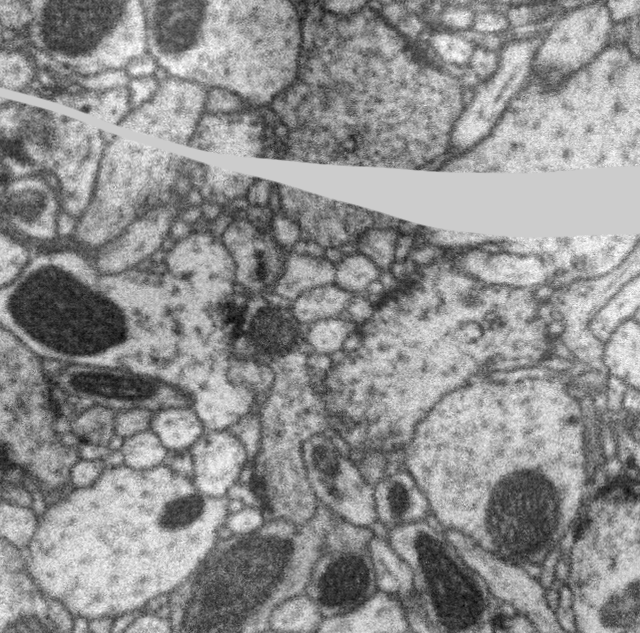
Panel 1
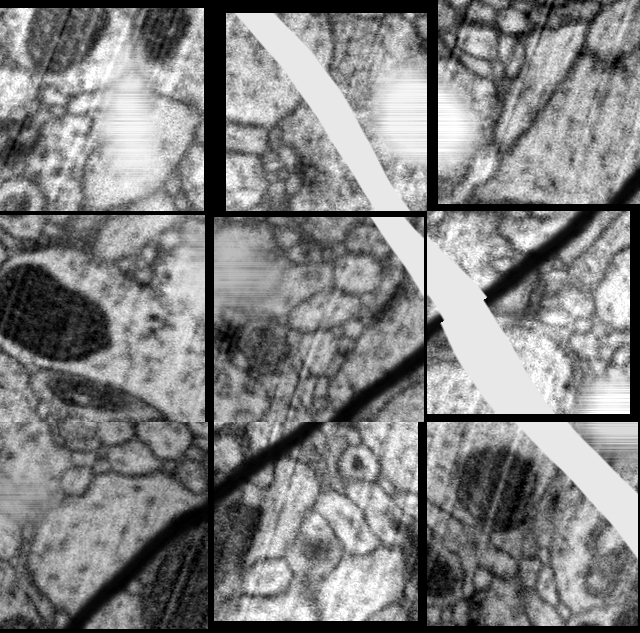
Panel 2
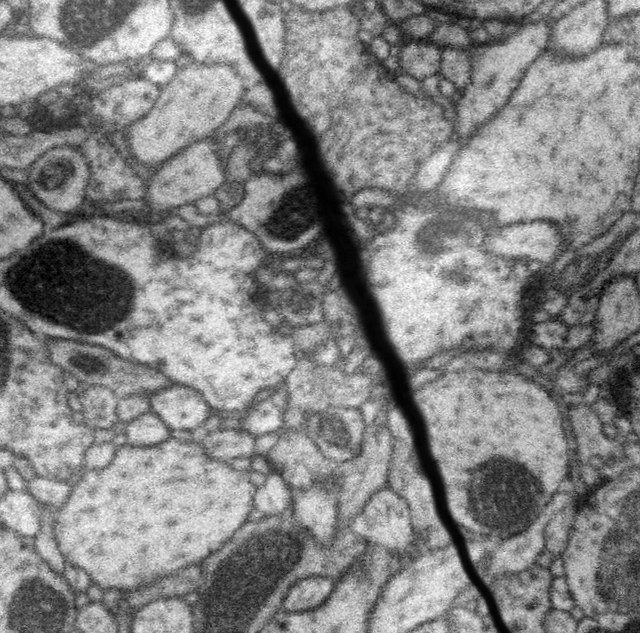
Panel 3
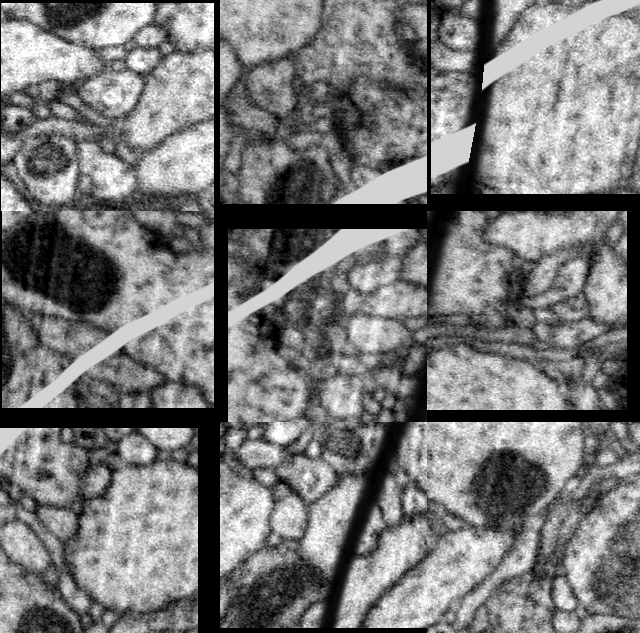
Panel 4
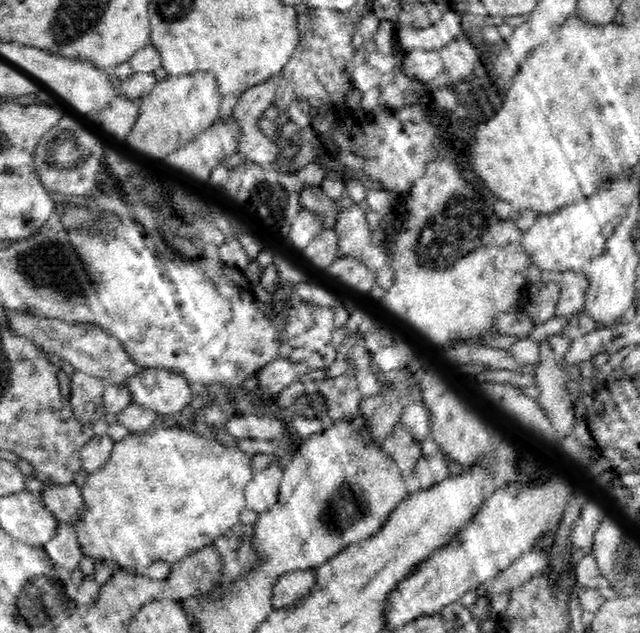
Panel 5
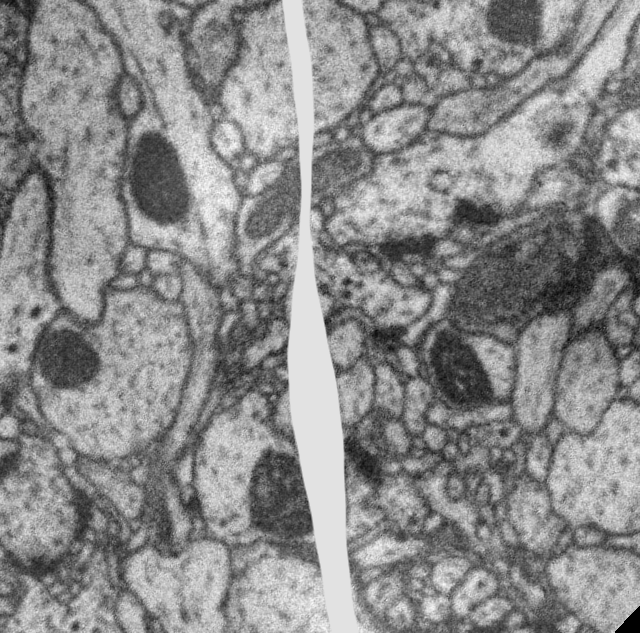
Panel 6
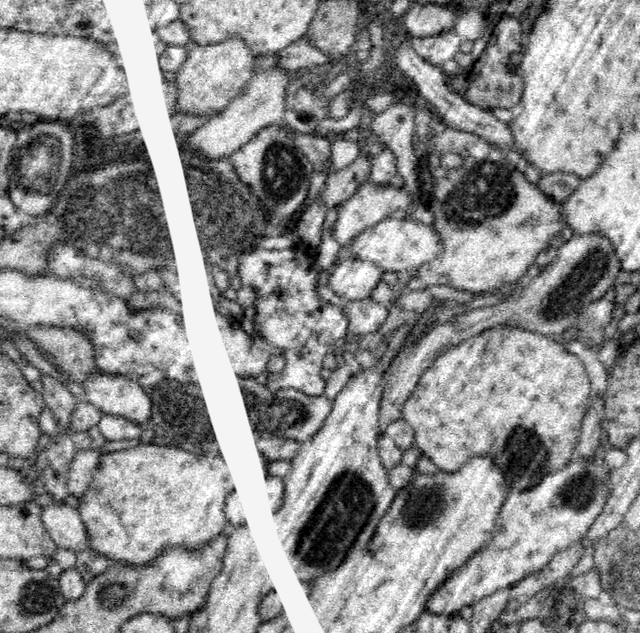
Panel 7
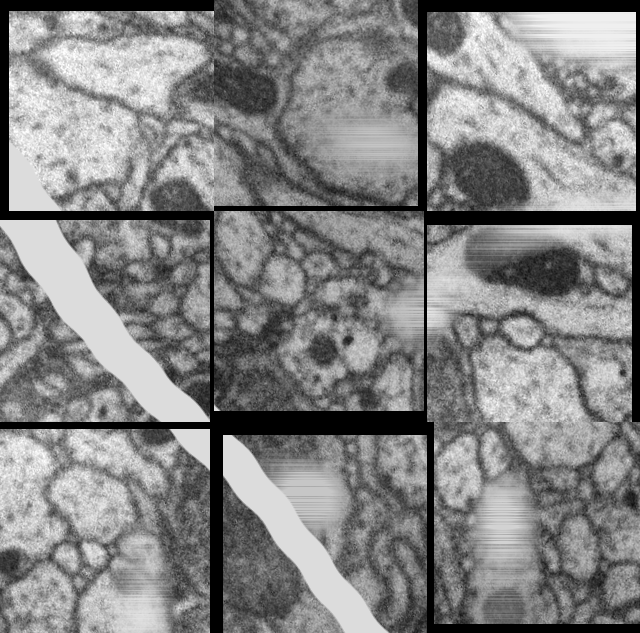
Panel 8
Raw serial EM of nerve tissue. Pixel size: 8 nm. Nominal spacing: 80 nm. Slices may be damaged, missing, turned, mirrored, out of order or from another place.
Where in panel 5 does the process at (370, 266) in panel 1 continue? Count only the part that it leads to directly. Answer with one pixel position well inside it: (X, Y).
(353, 230)

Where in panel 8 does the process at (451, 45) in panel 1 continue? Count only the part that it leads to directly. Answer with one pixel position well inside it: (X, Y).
(21, 316)

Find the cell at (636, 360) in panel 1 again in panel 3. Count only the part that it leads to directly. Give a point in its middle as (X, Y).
(620, 313)

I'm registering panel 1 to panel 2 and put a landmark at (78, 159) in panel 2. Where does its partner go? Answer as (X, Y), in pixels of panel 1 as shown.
(98, 143)

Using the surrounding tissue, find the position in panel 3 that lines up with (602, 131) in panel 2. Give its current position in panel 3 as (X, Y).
(553, 144)

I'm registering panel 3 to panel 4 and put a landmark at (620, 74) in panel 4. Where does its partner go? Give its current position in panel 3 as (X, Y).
(621, 92)

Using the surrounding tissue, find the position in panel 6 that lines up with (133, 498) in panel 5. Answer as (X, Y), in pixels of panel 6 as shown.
(326, 43)

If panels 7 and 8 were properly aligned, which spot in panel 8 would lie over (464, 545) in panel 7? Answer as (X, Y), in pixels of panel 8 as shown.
(517, 129)

